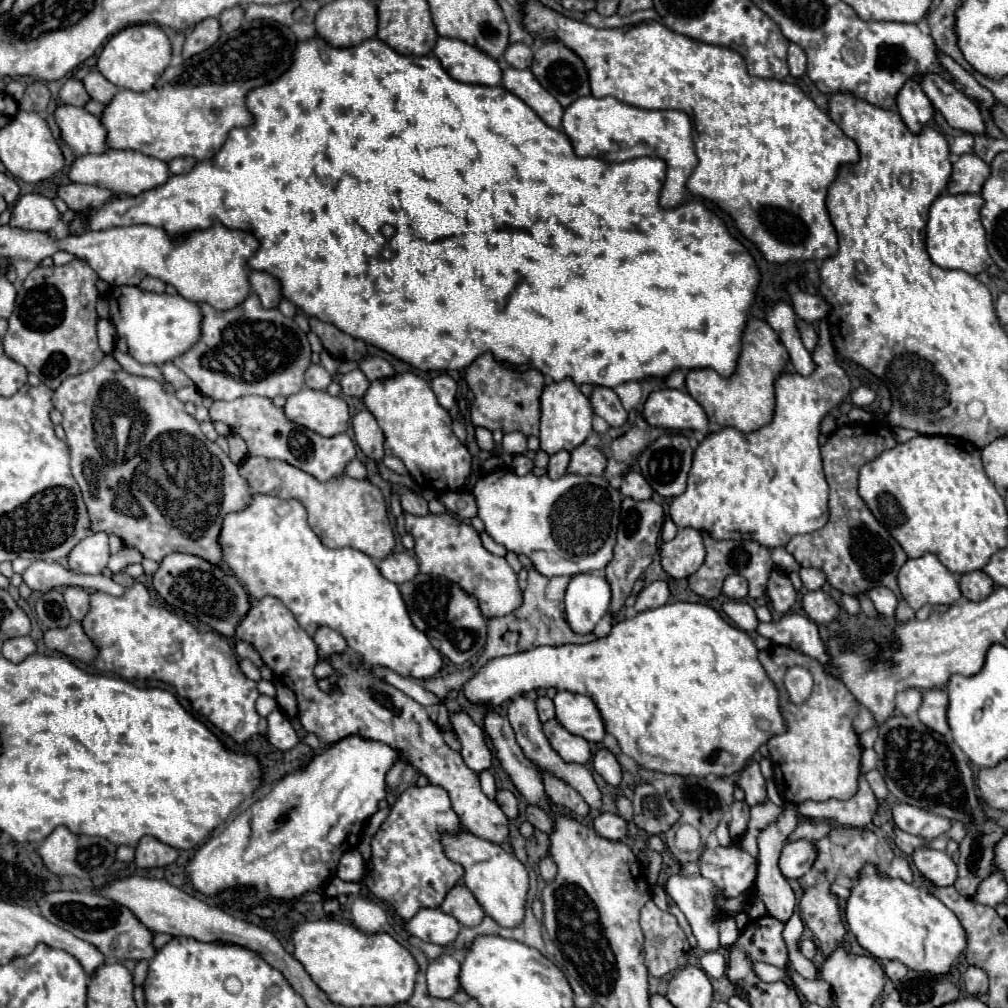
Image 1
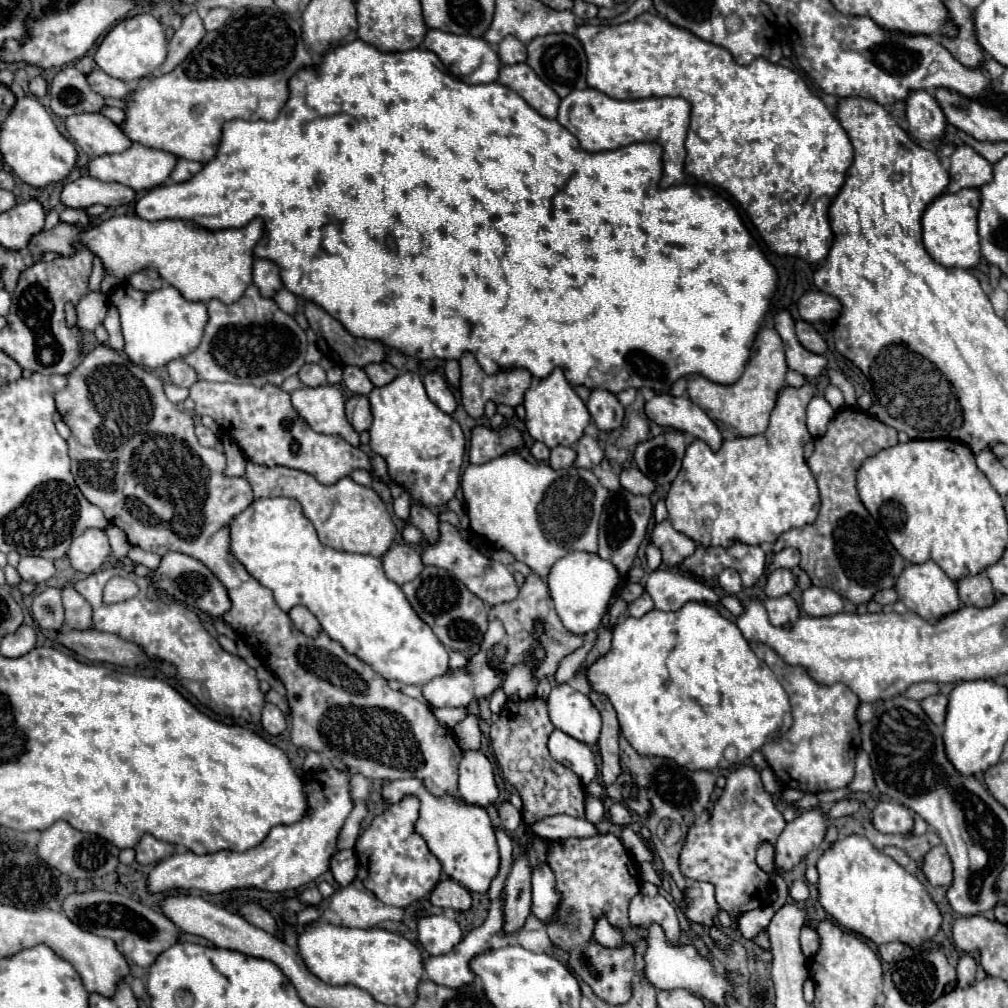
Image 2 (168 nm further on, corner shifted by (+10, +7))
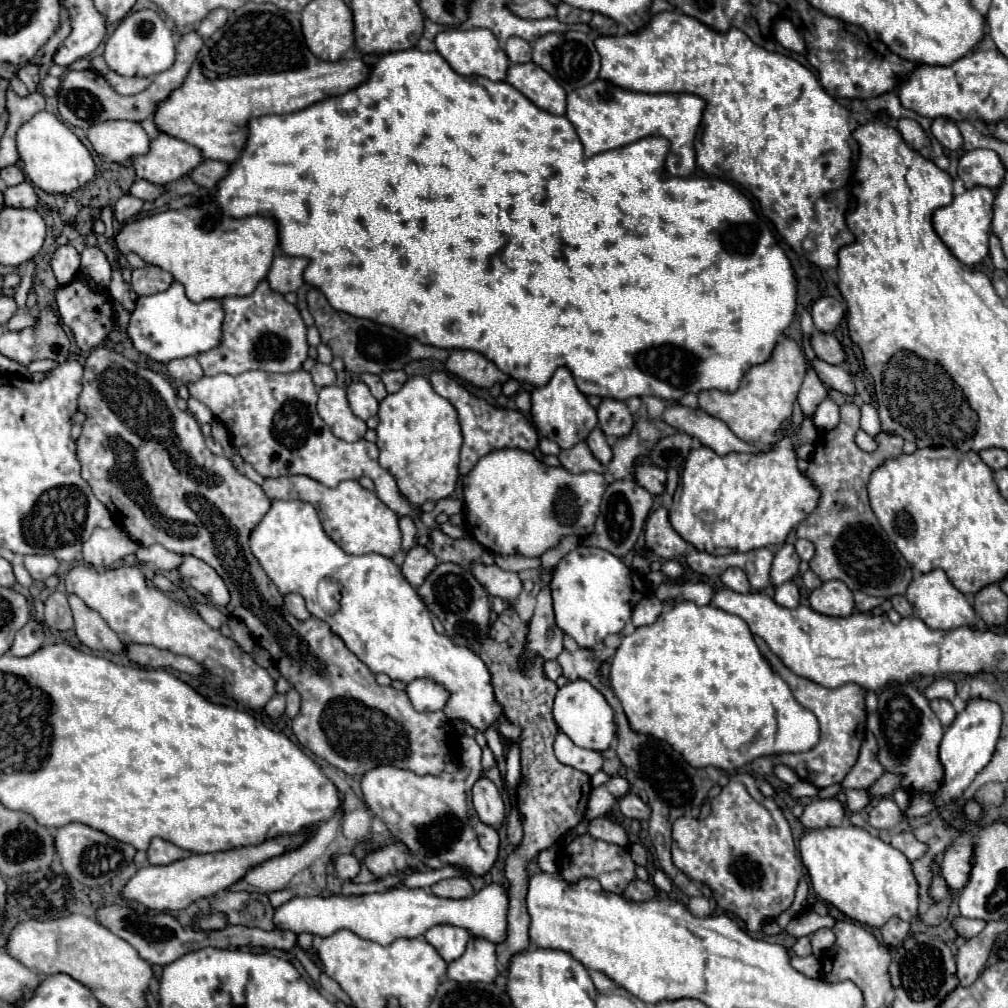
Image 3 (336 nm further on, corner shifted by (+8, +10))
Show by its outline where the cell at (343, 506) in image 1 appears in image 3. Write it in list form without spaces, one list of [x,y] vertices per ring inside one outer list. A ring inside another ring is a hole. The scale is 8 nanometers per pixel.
[[[291,475],[291,477],[277,477],[265,479],[263,491],[269,499],[297,499],[307,501],[317,509],[321,525],[325,533],[345,551],[351,555],[365,555],[365,553],[379,553],[383,557],[393,557],[401,551],[401,531],[399,531],[399,517],[393,513],[373,491],[363,489],[357,481],[343,481],[335,489],[325,487],[323,483],[305,477],[305,475]]]

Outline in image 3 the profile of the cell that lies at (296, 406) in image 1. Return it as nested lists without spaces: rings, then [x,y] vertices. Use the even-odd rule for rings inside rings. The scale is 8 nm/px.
[[[329,385],[323,387],[319,391],[319,403],[317,403],[319,415],[323,417],[323,421],[331,427],[331,431],[343,439],[343,441],[359,441],[363,439],[367,425],[363,419],[355,417],[347,397],[345,397],[345,389],[337,387],[337,385]]]

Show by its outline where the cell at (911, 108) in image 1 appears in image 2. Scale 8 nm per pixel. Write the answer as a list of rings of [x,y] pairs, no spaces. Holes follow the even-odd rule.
[[[915,90],[905,100],[905,118],[909,134],[917,140],[941,138],[945,130],[945,116],[935,98],[927,90]]]

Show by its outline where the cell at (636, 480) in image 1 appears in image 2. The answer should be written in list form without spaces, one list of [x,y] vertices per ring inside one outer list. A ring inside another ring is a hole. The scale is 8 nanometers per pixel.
[[[625,468],[619,480],[621,480],[621,486],[633,494],[649,496],[655,490],[655,484],[639,468]]]

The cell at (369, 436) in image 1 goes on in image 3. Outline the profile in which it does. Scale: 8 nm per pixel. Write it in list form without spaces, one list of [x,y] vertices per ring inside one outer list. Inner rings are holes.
[[[355,381],[347,387],[347,399],[349,399],[349,405],[353,409],[353,413],[361,419],[369,419],[371,415],[377,413],[377,407],[379,403],[375,401],[375,397],[371,395],[369,387],[363,383],[363,381]]]

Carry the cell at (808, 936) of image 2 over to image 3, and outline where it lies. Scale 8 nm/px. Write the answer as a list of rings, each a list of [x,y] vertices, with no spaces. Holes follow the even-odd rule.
[[[819,929],[811,935],[811,945],[813,945],[815,955],[825,953],[833,943],[835,943],[835,933],[831,929]]]

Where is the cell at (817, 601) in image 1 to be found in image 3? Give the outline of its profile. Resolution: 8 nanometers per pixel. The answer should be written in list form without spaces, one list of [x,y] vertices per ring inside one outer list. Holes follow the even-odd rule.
[[[827,581],[809,597],[811,607],[829,617],[849,617],[855,611],[853,593],[843,581]]]

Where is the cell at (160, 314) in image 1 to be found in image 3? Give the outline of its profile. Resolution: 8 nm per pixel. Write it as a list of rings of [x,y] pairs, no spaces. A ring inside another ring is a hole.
[[[173,281],[173,285],[167,291],[137,299],[137,307],[131,315],[127,333],[139,353],[145,353],[155,361],[169,363],[173,359],[205,353],[215,345],[219,345],[223,317],[225,311],[221,301],[209,299],[209,301],[193,303],[187,299],[185,287]]]

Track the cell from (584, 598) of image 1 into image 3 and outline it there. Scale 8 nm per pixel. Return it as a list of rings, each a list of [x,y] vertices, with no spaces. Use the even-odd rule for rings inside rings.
[[[577,547],[565,555],[551,579],[553,609],[557,627],[573,637],[581,649],[593,649],[611,633],[621,633],[625,623],[631,619],[633,607],[647,595],[647,585],[635,587],[633,571],[613,553],[597,547]]]

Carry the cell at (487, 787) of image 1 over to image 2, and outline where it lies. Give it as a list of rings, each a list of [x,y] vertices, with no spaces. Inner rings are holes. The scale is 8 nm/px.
[[[495,828],[495,836],[497,836],[497,844],[499,844],[499,854],[501,854],[501,872],[497,874],[497,878],[493,880],[491,884],[491,890],[489,890],[489,898],[491,898],[491,908],[489,908],[489,916],[487,920],[483,922],[483,926],[479,926],[477,930],[469,932],[451,952],[447,954],[439,954],[439,956],[429,956],[425,958],[423,962],[423,968],[425,968],[425,974],[431,982],[439,984],[439,986],[447,986],[447,988],[459,988],[463,984],[469,984],[473,982],[473,972],[469,970],[469,960],[473,956],[477,956],[477,952],[485,952],[489,950],[489,938],[503,926],[503,916],[501,916],[501,902],[499,902],[499,896],[501,896],[501,890],[503,890],[503,884],[507,880],[507,874],[509,874],[509,868],[511,868],[511,850],[513,850],[513,842],[509,838],[509,834],[503,830],[503,828]]]

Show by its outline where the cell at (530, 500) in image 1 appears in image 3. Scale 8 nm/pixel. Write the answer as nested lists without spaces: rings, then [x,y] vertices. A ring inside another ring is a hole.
[[[501,449],[479,459],[473,471],[467,477],[463,477],[463,516],[467,525],[465,529],[491,553],[517,553],[525,557],[541,557],[547,549],[555,547],[559,539],[565,535],[591,533],[595,517],[599,515],[599,505],[605,489],[607,479],[601,473],[585,471],[575,475],[563,467],[547,467],[545,463],[537,461],[531,453],[523,453],[521,449]]]

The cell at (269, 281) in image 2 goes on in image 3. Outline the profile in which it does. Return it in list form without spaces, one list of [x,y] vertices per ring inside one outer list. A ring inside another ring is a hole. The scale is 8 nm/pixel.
[[[277,255],[273,259],[271,271],[267,275],[267,281],[271,285],[271,289],[275,289],[277,293],[289,293],[289,291],[297,291],[305,281],[303,281],[303,271],[307,267],[307,259],[305,257],[287,257],[287,255]]]

